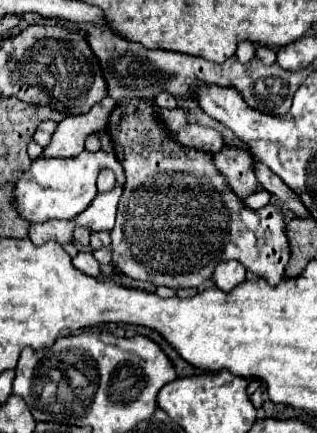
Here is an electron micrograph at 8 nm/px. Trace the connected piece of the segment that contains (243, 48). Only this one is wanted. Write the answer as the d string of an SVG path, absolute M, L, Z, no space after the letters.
M240 42L238 44L238 50L236 50L236 58L240 62L250 62L254 58L254 44L252 42Z

